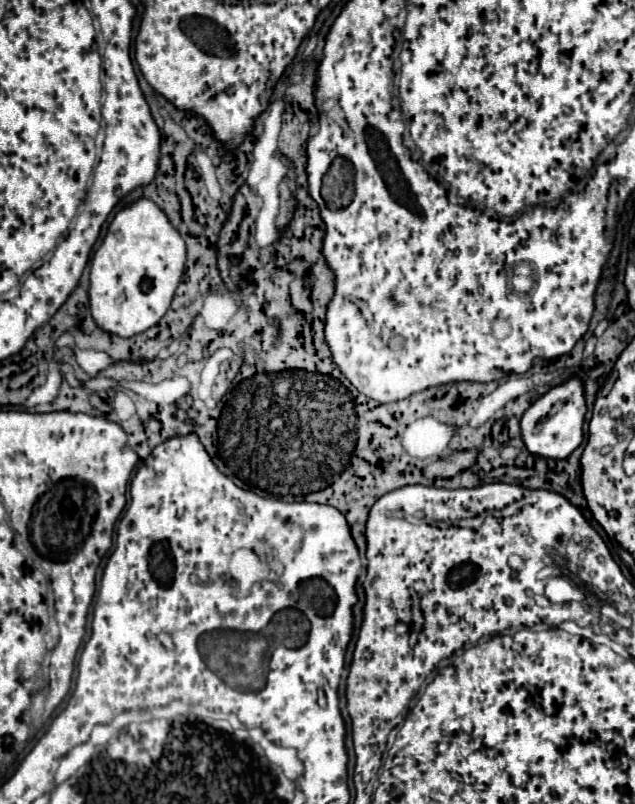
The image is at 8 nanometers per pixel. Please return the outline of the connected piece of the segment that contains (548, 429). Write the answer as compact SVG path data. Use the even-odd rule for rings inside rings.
M573 377L567 383L547 391L521 417L521 435L527 451L543 459L567 459L583 441L585 411L587 407L581 379Z

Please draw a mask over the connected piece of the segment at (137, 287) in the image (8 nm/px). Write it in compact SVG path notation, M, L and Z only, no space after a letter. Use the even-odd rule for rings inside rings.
M149 199L119 211L91 259L89 307L95 323L123 339L147 331L167 313L185 267L185 241Z

